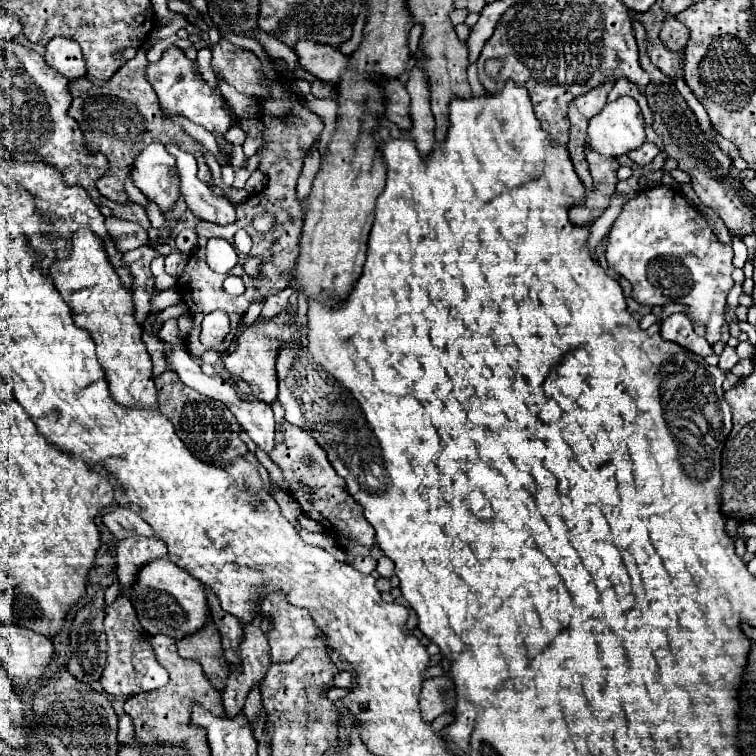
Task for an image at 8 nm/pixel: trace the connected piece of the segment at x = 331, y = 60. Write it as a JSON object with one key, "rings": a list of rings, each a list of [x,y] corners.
{"rings":[[[300,40],[294,52],[298,56],[300,66],[304,66],[306,70],[310,70],[310,74],[332,86],[338,86],[338,78],[344,66],[348,66],[348,56],[340,54],[332,46],[316,44],[312,40]]]}

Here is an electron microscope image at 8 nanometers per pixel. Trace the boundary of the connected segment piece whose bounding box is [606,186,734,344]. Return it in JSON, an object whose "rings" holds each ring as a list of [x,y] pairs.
{"rings":[[[654,186],[650,190],[642,190],[630,200],[620,214],[618,222],[612,228],[608,250],[606,250],[608,266],[620,272],[632,284],[632,298],[646,306],[664,306],[668,302],[688,306],[688,318],[696,318],[696,324],[706,328],[706,340],[710,344],[720,341],[720,328],[724,324],[724,308],[728,292],[734,284],[732,280],[732,246],[724,246],[716,234],[712,232],[706,218],[692,208],[684,196],[680,196],[672,188]]]}

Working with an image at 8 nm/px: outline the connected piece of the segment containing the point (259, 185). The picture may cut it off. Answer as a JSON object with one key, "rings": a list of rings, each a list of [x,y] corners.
{"rings":[[[254,170],[252,174],[250,174],[250,178],[248,178],[248,182],[246,182],[246,190],[250,192],[250,194],[256,194],[256,190],[264,190],[264,178],[266,178],[266,174],[262,172],[262,170]]]}

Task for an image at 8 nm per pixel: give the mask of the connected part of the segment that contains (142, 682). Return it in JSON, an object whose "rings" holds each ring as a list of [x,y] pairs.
{"rings":[[[118,596],[116,602],[106,610],[106,638],[108,638],[108,664],[102,672],[100,684],[106,694],[112,696],[132,696],[140,692],[150,692],[168,684],[168,672],[158,664],[154,650],[150,646],[150,634],[144,632],[136,618],[136,610],[128,598]]]}

